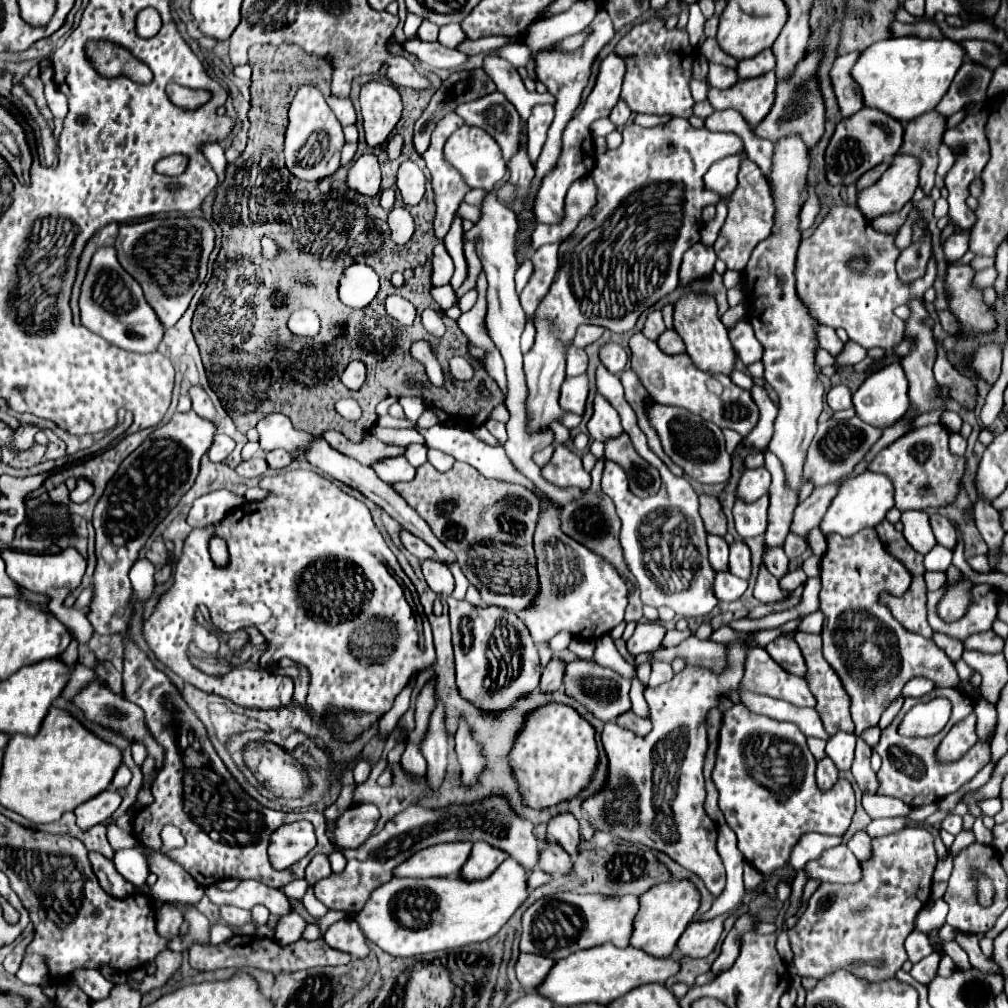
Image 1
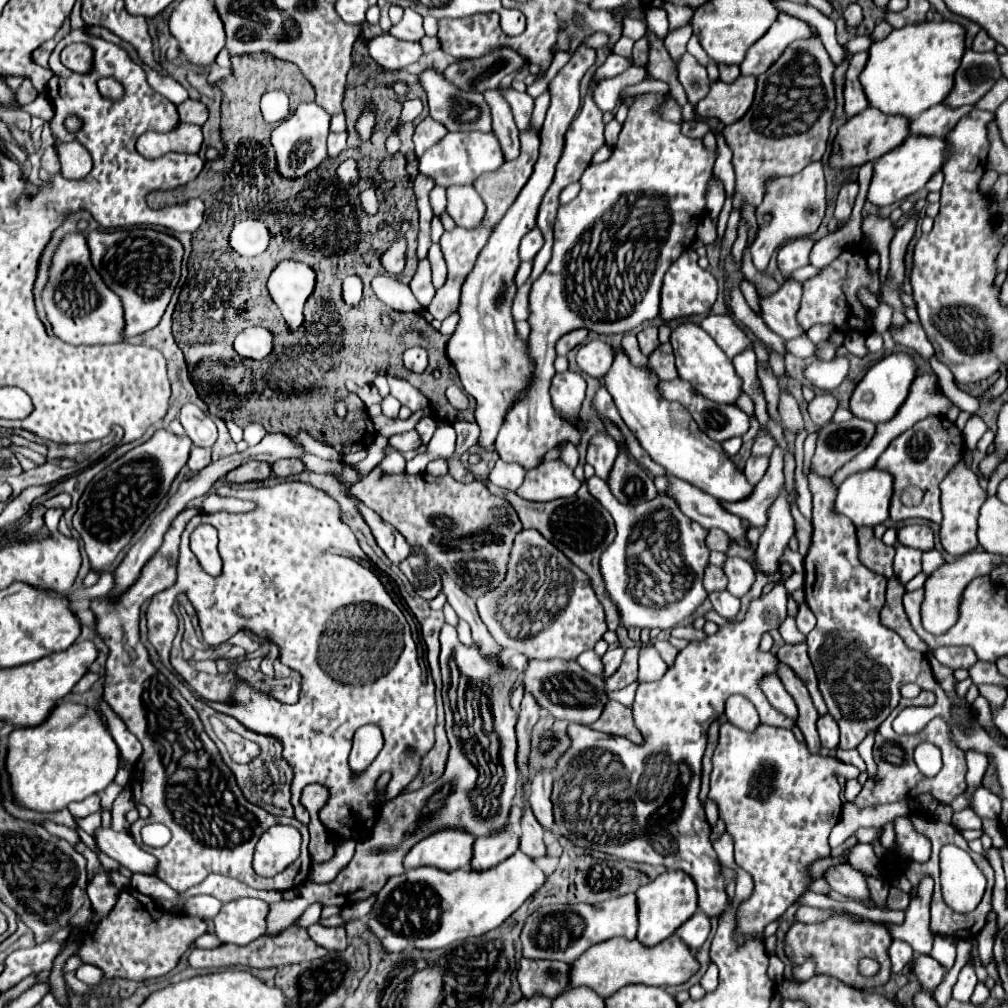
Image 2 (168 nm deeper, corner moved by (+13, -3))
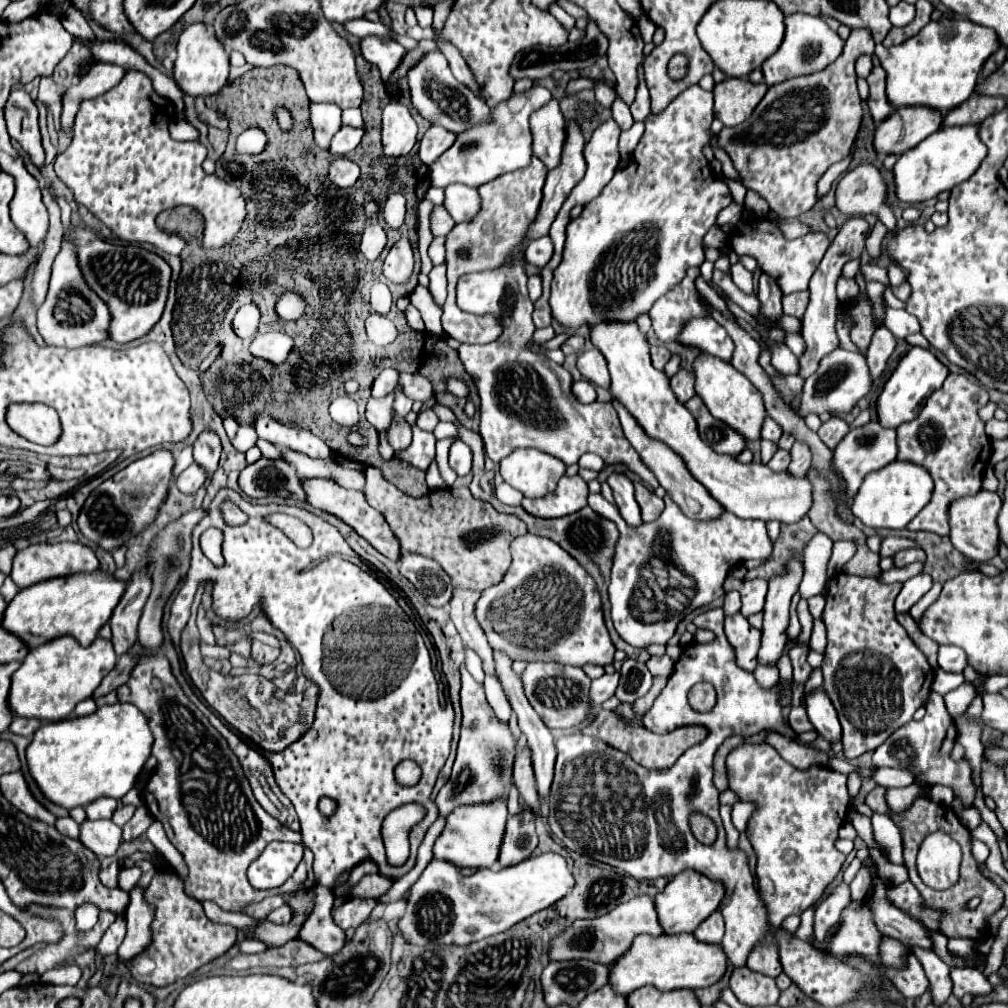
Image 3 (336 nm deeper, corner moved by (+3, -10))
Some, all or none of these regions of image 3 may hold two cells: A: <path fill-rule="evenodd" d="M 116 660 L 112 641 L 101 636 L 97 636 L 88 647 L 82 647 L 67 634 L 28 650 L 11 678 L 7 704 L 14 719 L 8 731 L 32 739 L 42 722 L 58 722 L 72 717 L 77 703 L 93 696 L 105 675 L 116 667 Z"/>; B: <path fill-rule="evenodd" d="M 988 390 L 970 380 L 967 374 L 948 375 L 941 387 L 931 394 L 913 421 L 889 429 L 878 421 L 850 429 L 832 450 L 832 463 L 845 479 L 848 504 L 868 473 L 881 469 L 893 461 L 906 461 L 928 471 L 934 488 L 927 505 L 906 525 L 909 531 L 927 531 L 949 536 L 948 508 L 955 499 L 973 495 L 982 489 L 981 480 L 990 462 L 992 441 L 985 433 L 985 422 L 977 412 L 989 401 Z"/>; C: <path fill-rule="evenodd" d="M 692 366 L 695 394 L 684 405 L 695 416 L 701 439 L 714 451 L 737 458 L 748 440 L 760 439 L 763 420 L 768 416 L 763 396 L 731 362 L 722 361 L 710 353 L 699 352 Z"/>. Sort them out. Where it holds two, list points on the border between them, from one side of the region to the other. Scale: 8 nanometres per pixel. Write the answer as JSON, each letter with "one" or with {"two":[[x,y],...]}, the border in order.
{"A":{"two":[[14,716],[37,718],[41,722]]},"B":{"two":[[896,429],[896,444],[896,459]]},"C":{"two":[[695,394],[714,416],[732,426],[747,440]]}}

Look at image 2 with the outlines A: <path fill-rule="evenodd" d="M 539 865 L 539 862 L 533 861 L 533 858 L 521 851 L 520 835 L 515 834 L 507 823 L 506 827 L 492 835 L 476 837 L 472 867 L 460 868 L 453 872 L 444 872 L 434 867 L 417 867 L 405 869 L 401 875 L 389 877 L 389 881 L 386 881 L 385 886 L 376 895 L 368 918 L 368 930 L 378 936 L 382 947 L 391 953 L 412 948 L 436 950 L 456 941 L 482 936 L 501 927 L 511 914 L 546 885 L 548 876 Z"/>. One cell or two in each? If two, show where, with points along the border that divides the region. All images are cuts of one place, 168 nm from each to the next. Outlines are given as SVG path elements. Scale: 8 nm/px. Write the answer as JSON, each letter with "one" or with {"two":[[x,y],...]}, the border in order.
{"A":{"two":[[519,849],[492,867],[480,871],[471,869]]}}

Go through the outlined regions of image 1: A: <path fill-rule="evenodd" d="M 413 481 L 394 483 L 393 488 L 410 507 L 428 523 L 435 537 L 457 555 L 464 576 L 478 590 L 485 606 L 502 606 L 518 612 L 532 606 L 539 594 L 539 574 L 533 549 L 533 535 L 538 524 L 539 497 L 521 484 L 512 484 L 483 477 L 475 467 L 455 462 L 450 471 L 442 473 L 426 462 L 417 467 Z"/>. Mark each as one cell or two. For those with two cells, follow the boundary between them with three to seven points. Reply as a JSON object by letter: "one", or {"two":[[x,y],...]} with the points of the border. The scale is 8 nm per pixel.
{"A":"one"}

